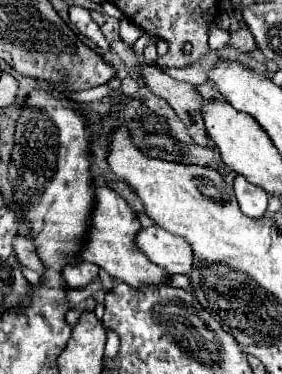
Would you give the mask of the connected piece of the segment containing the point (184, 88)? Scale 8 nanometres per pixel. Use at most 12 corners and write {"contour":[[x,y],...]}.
{"contour":[[140,65],[152,93],[164,97],[196,145],[214,149],[196,85]]}

